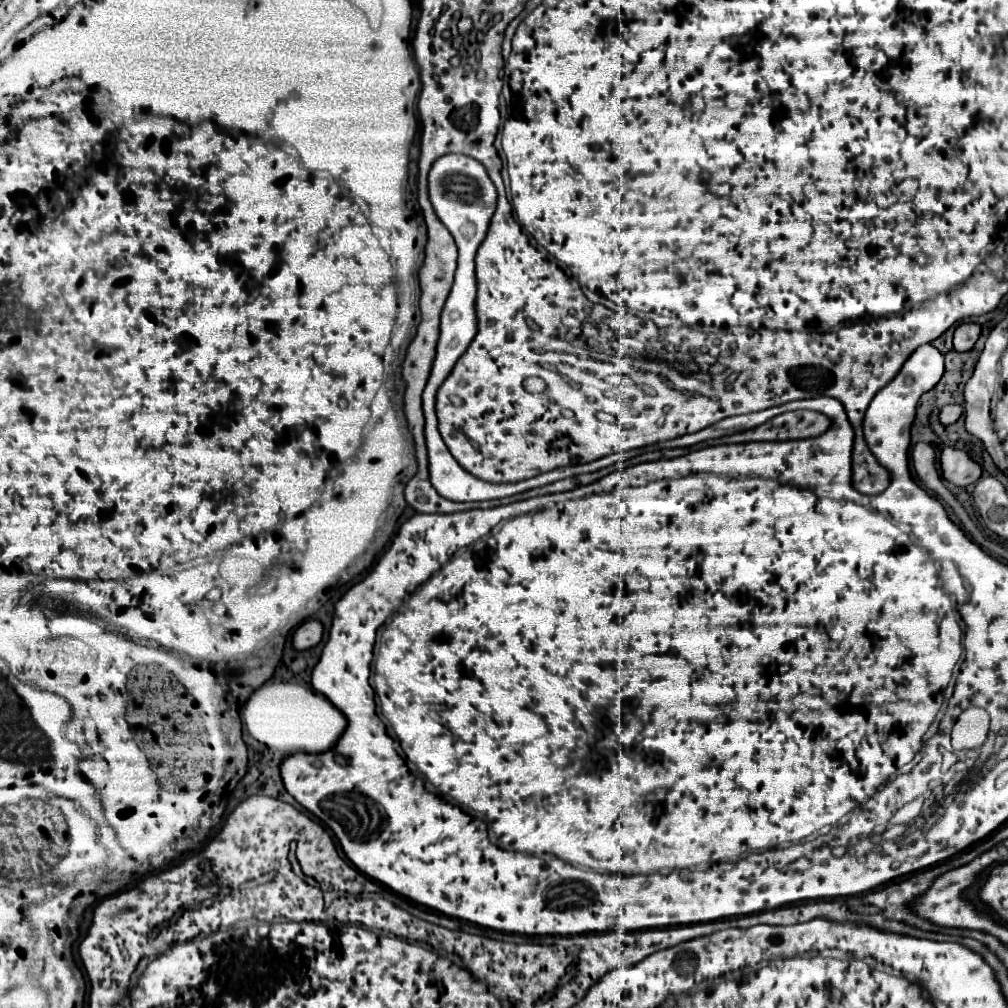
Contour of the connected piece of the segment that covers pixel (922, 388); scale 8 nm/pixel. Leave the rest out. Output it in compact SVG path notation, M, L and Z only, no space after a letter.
M920 345L908 361L902 365L904 373L912 373L912 401L918 401L922 393L932 389L944 373L944 357L932 345Z

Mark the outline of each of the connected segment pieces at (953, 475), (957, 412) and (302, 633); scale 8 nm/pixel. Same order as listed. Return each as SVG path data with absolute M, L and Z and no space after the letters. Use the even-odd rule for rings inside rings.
M944 447L940 453L940 469L942 477L958 487L966 487L978 481L982 467L968 457L966 451L954 449L954 447Z
M946 405L940 411L940 423L942 425L952 425L958 421L958 417L962 415L962 405Z
M306 621L302 623L292 635L292 647L296 651L306 651L318 645L322 639L322 623L320 621Z

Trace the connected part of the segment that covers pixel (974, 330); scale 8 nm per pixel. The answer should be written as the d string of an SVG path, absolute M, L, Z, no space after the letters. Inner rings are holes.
M962 323L954 331L954 349L956 351L970 351L978 341L980 325L978 323Z

